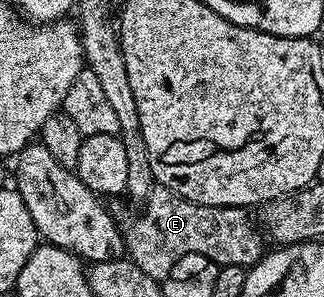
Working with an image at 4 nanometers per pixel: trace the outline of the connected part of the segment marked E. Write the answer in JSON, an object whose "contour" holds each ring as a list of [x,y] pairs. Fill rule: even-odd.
{"contour":[[[157,185],[153,192],[143,204],[145,215],[141,215],[128,228],[124,228],[125,250],[128,258],[132,259],[147,277],[155,280],[163,280],[167,273],[171,273],[171,265],[179,261],[179,257],[187,257],[187,253],[199,253],[205,255],[211,261],[218,265],[230,263],[239,265],[246,269],[258,263],[267,253],[266,236],[263,234],[260,226],[255,222],[254,216],[244,207],[212,207],[211,205],[199,205],[186,199],[180,199],[171,189]]]}

